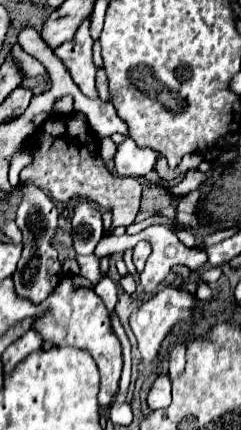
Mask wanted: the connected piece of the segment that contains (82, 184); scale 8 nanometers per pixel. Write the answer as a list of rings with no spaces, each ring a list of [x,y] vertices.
[[[82,113],[68,117],[50,117],[34,135],[34,161],[22,169],[20,179],[34,181],[40,189],[48,191],[54,201],[70,201],[76,197],[90,199],[98,207],[112,211],[114,227],[132,225],[140,209],[142,185],[134,177],[116,177],[108,173],[102,157],[98,155],[98,141],[92,137]]]

